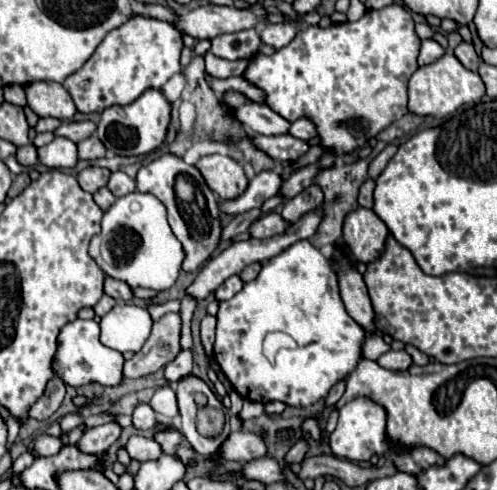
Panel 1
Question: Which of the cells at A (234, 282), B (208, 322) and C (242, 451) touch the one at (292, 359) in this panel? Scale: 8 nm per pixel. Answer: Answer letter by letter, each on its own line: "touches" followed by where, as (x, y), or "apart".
A: touches (234, 294)
B: touches (215, 337)
C: apart

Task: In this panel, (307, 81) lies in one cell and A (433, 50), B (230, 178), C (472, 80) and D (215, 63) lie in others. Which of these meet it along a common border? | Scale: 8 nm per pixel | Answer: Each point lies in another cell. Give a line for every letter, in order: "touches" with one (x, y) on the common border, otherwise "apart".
A: touches (418, 54)
B: apart
C: touches (407, 88)
D: touches (246, 67)

